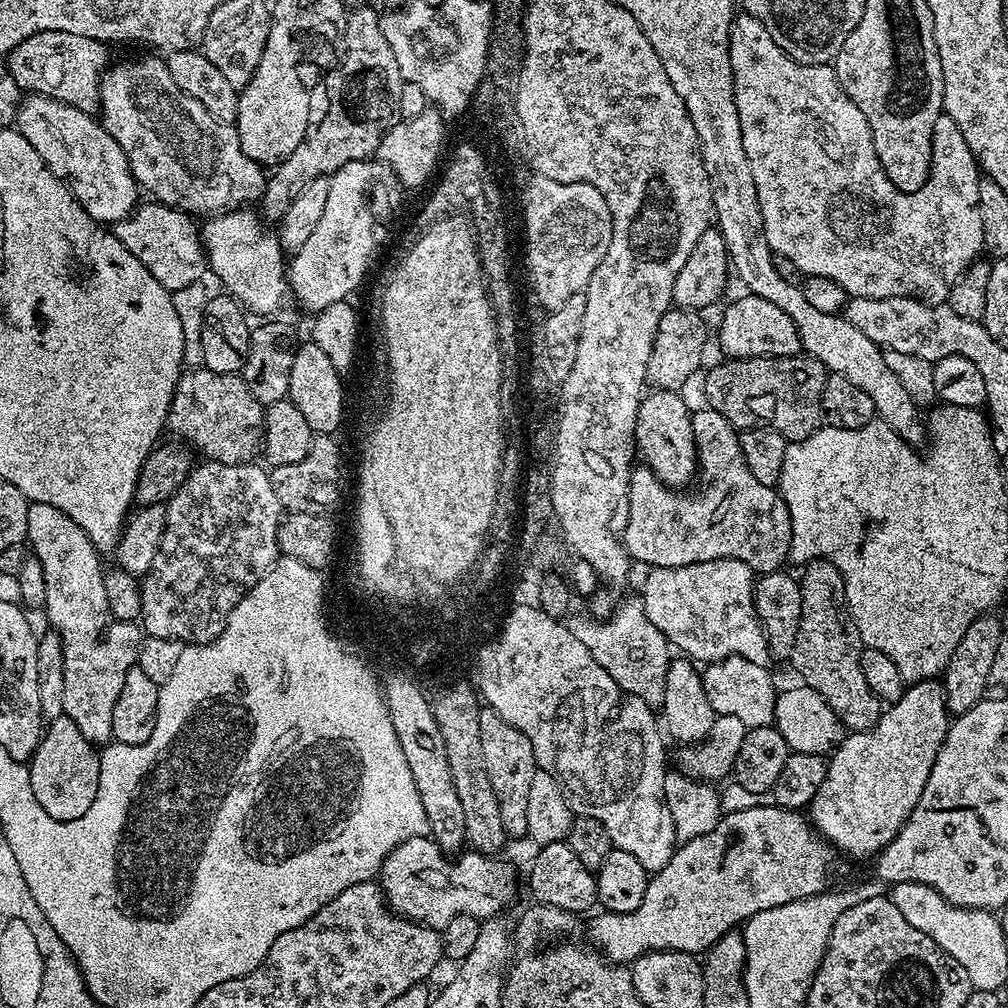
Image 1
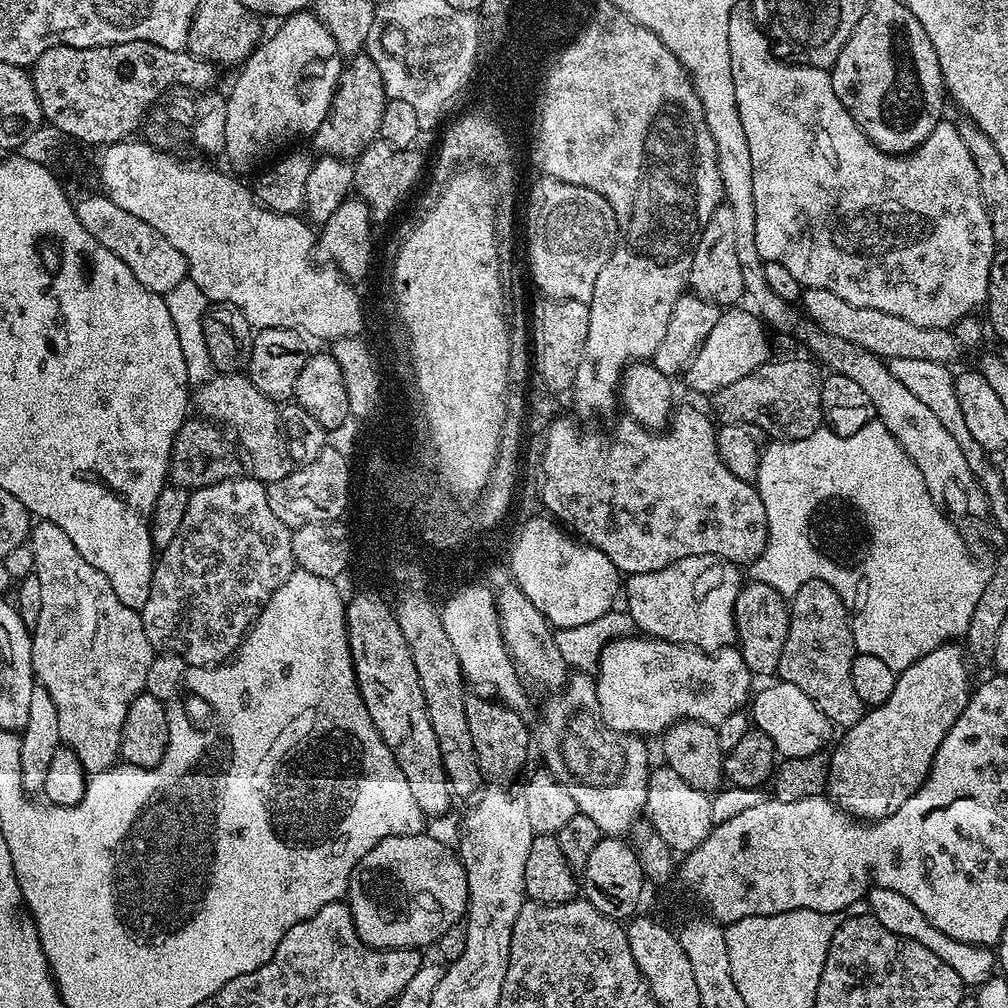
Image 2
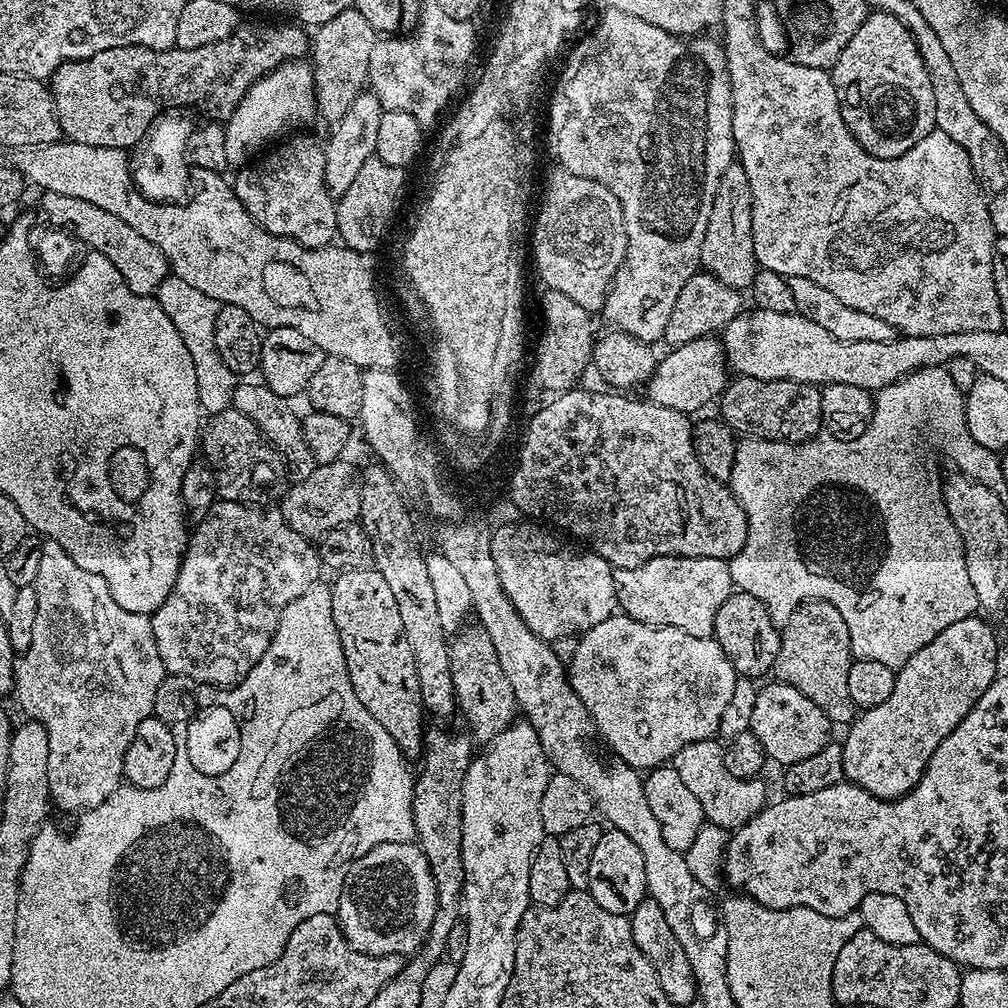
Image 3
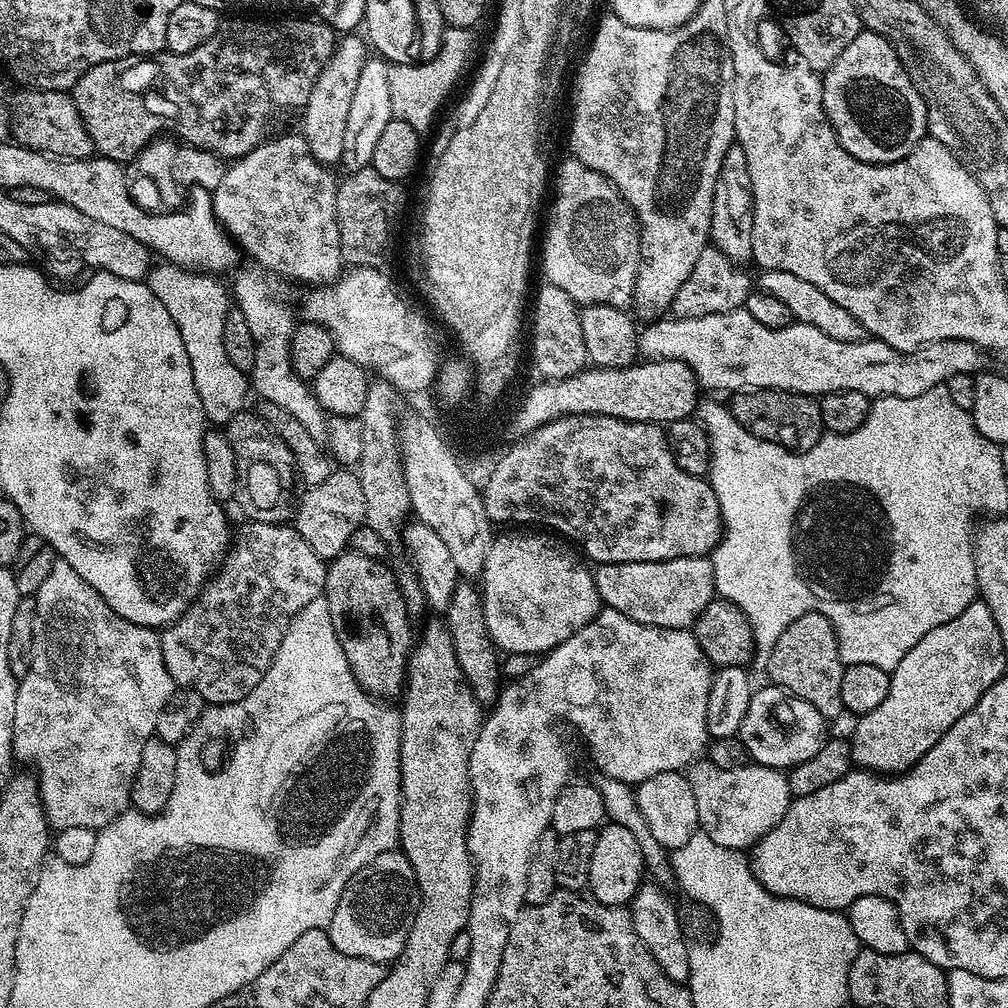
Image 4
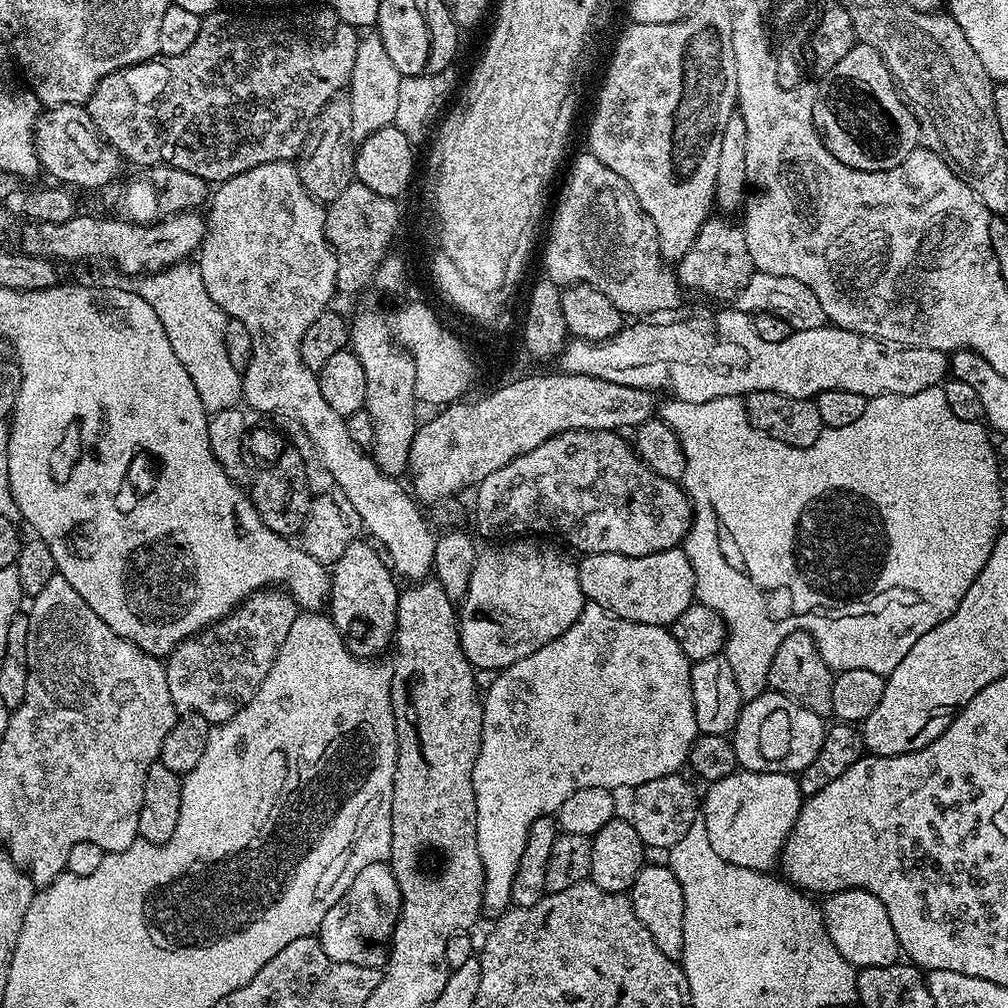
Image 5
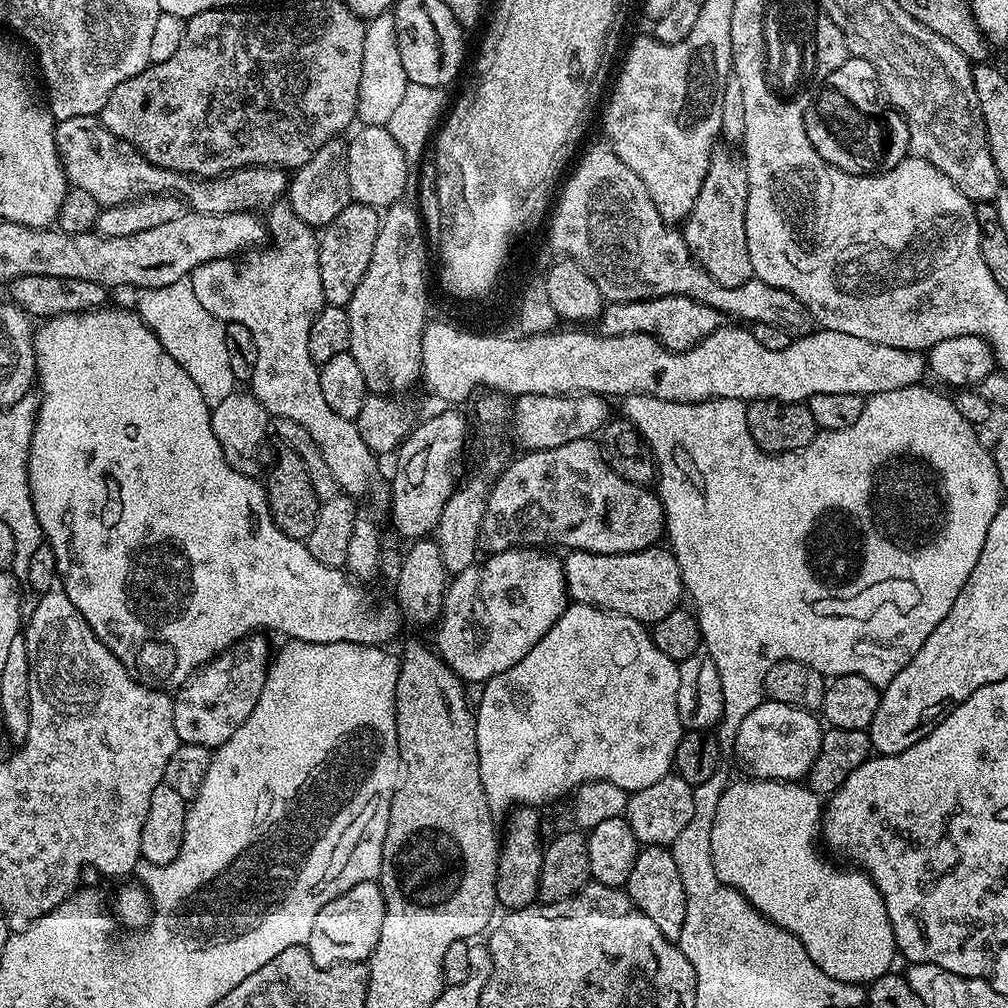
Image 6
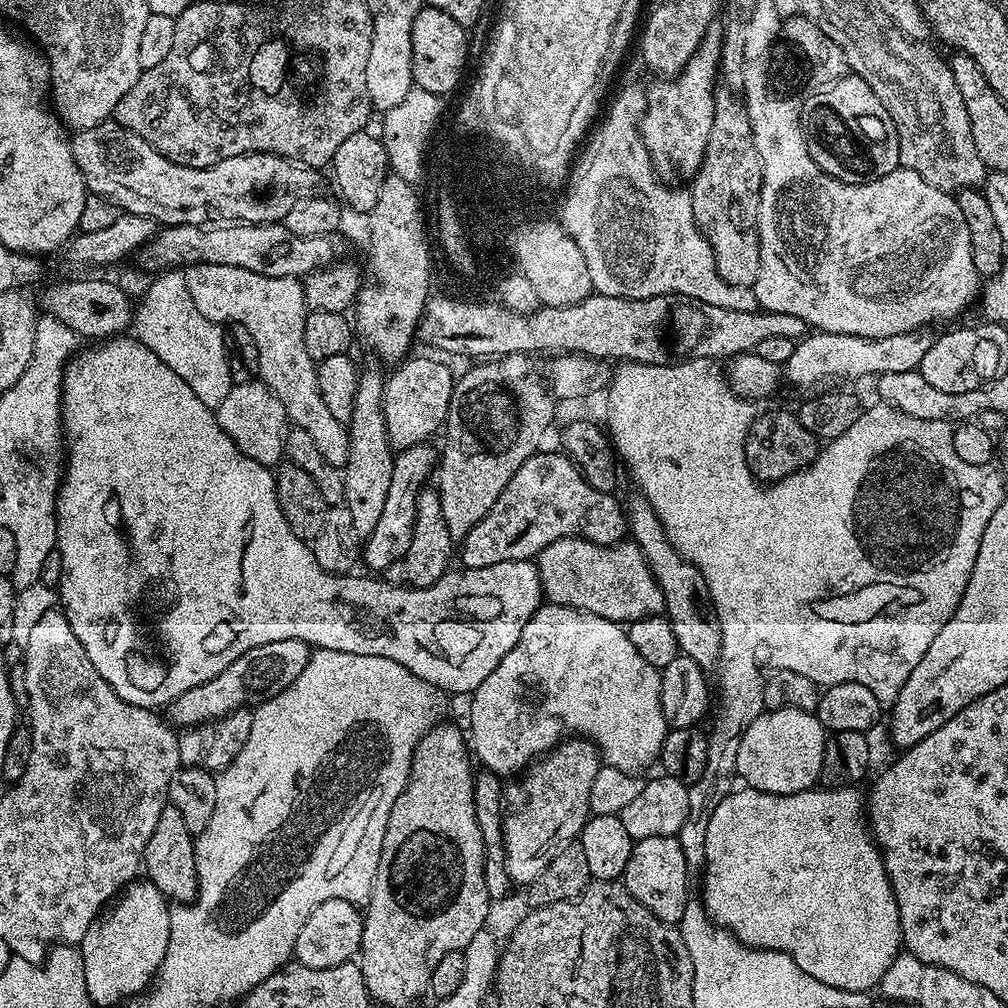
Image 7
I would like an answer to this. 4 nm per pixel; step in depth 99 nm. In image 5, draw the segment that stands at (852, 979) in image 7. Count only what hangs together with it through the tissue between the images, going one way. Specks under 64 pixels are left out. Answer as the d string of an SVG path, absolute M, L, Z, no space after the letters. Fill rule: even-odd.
M737 770L726 778L721 780L713 780L707 785L708 793L702 796L702 819L706 826L706 835L710 838L710 846L714 846L714 854L718 854L718 858L722 858L727 864L737 864L743 868L752 868L756 872L768 872L777 867L780 859L780 853L784 851L784 843L790 834L790 830L794 826L794 822L800 813L802 797L800 794L800 782L795 775L787 772L745 772ZM846 890L834 892L822 904L824 925L828 937L834 942L838 954L846 958L857 969L870 966L890 966L901 959L902 953L898 934L894 934L894 926L890 926L890 914L886 914L886 906L874 894L862 890Z

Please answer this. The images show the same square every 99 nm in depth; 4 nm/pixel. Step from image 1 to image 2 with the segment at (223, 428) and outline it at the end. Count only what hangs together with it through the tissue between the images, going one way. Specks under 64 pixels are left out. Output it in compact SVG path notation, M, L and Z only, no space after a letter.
M213 375L211 380L195 389L194 408L195 411L196 408L200 411L197 413L205 420L220 426L228 424L227 431L234 437L239 451L246 457L247 467L248 464L252 467L250 472L255 479L270 485L288 473L290 468L286 463L286 449L282 443L280 408L277 401L266 398L266 394L262 394L262 390L258 390L258 386L254 386L254 382L250 382L247 375Z

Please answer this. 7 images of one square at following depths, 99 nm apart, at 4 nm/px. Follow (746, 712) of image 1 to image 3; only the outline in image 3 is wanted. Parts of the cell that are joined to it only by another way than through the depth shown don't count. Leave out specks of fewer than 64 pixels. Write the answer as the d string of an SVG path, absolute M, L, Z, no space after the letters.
M613 614L580 636L566 671L570 686L592 715L592 723L603 743L605 740L623 763L637 770L667 765L682 746L713 739L719 733L722 710L726 710L738 679L716 639L694 638L694 634L686 634L686 630L674 626L657 628L655 624L638 622L623 614Z

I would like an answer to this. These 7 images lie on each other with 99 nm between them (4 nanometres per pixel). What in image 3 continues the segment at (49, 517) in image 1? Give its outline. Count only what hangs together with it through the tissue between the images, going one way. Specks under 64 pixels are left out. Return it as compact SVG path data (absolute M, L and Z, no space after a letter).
M45 539L40 545L42 556L38 558L38 578L35 582L35 590L38 594L38 615L34 618L34 634L30 637L30 646L19 657L14 668L14 697L20 703L20 708L25 717L36 720L43 726L50 742L50 758L48 759L48 785L50 786L50 800L64 812L76 812L83 814L89 808L97 808L110 794L114 794L122 786L124 780L124 755L134 740L134 730L138 730L138 722L153 715L152 707L154 698L158 692L158 686L166 678L164 663L158 654L158 648L154 642L152 621L142 614L134 614L130 610L122 610L118 602L110 594L106 582L98 574L90 574L90 570L82 570L58 542Z

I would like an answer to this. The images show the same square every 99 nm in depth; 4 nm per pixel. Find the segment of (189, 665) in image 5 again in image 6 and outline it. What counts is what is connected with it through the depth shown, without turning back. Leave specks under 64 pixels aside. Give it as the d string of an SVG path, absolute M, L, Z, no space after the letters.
M264 634L247 637L199 668L194 676L175 689L172 696L174 730L181 744L197 744L211 750L221 748L230 734L250 718L250 710L254 710L258 694L262 694L262 686L268 677L270 652L268 656L267 638Z

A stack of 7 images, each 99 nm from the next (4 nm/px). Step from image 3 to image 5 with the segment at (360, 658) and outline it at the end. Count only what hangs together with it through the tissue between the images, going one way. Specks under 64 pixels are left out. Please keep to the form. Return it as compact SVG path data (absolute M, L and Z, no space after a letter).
M360 538L350 542L350 546L342 550L342 558L331 565L326 604L329 609L332 607L330 618L352 655L376 658L387 644L389 647L393 643L400 592L396 588L397 577L385 557L371 543L368 544L363 544Z

